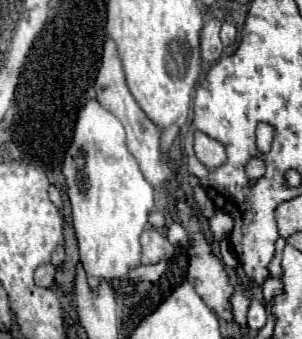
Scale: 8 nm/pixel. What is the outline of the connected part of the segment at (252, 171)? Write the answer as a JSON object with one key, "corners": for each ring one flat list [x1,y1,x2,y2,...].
{"corners":[[258,157,250,159,250,161,248,161,248,165,246,165,248,183,252,183,252,185,254,185,254,183,264,175,264,171,266,171,266,165,264,165,264,161,262,161,262,159,258,159]]}

